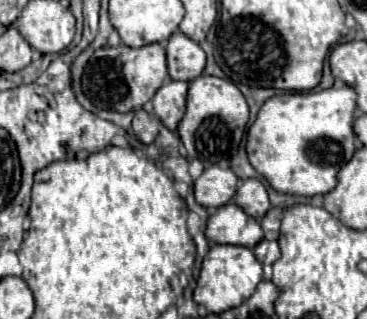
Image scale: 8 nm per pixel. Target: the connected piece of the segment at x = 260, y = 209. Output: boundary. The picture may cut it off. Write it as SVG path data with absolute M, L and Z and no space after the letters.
M248 178L240 184L234 202L240 208L244 208L244 212L248 212L248 216L252 216L256 222L260 222L272 206L268 200L268 192L266 192L264 184L256 178Z

